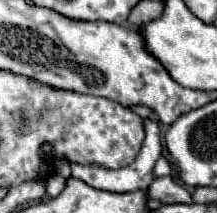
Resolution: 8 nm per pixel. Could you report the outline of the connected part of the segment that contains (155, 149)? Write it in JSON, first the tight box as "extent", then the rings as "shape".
{"extent":[71,117,161,193],"shape":[[[151,117],[145,119],[145,141],[135,161],[123,169],[111,171],[101,167],[83,167],[79,163],[71,163],[71,177],[87,183],[93,189],[111,191],[111,193],[129,193],[147,189],[153,181],[153,165],[161,157],[161,131],[159,123]]]}

